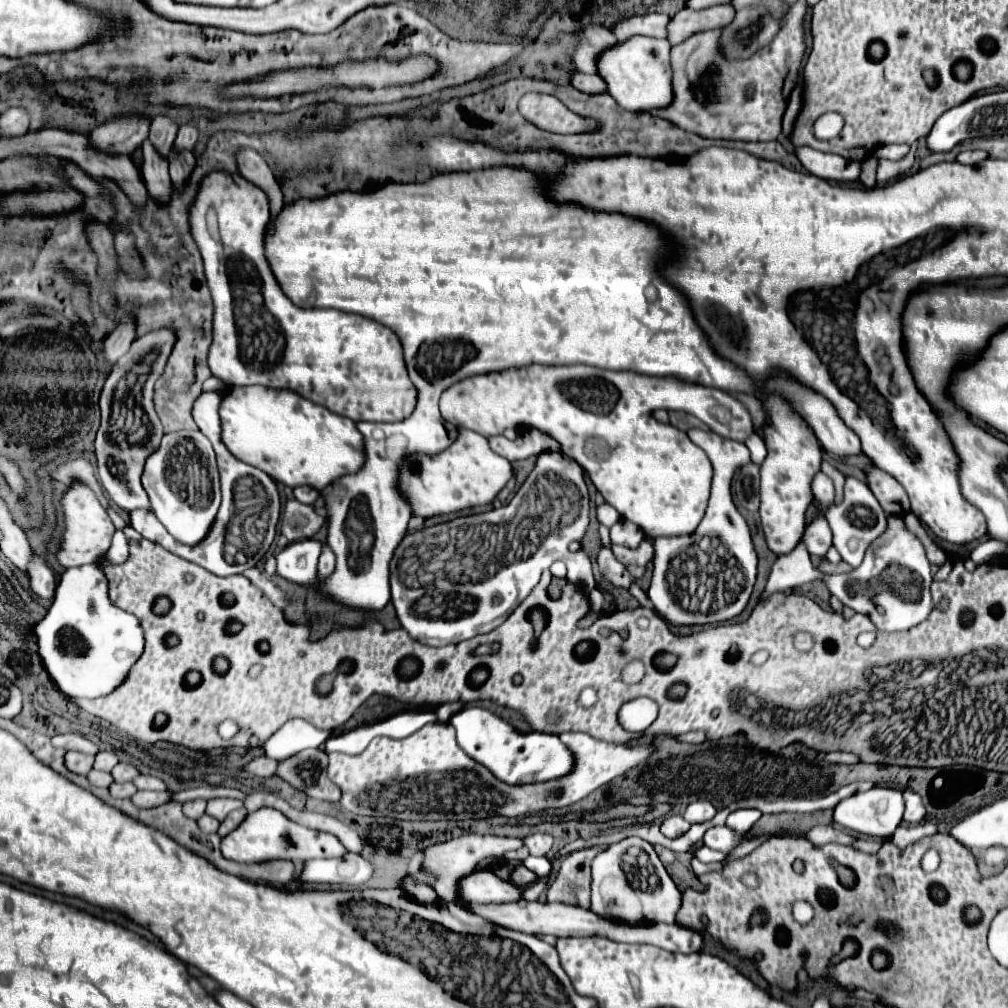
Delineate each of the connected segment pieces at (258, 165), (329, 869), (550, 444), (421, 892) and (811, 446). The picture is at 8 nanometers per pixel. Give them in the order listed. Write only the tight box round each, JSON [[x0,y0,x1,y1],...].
[[238,148,284,220],[302,854,376,884],[488,428,560,462],[400,880,438,904],[758,394,822,556]]

